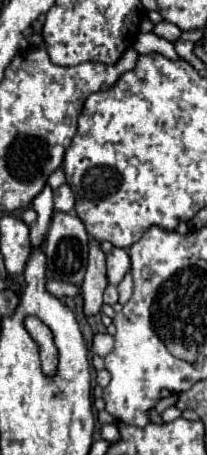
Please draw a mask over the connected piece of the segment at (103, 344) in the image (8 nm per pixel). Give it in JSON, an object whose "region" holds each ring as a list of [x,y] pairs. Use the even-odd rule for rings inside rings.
{"region":[[[96,335],[96,337],[94,337],[92,351],[94,351],[96,355],[104,357],[104,355],[108,355],[108,353],[110,353],[110,349],[112,349],[112,347],[114,347],[114,339],[112,339],[110,335]]]}

